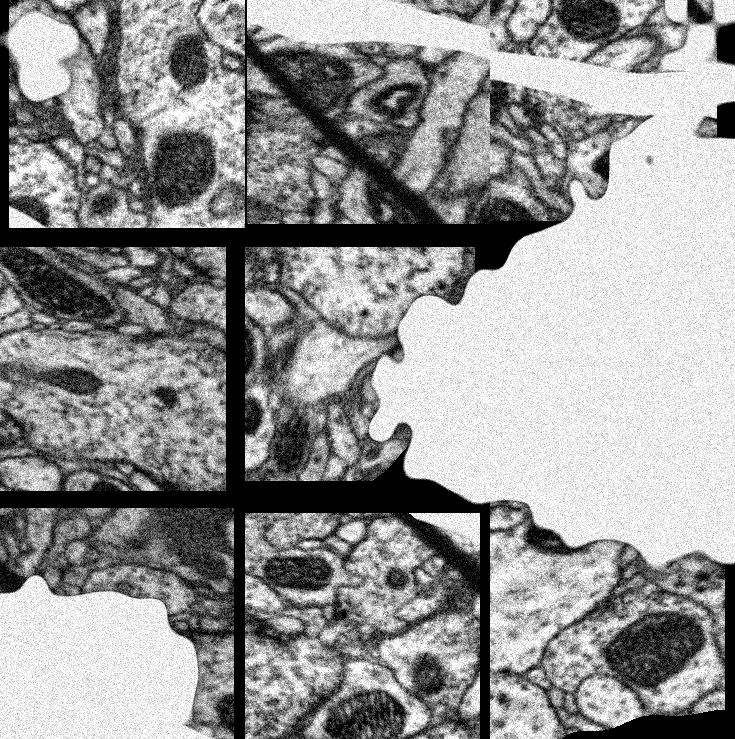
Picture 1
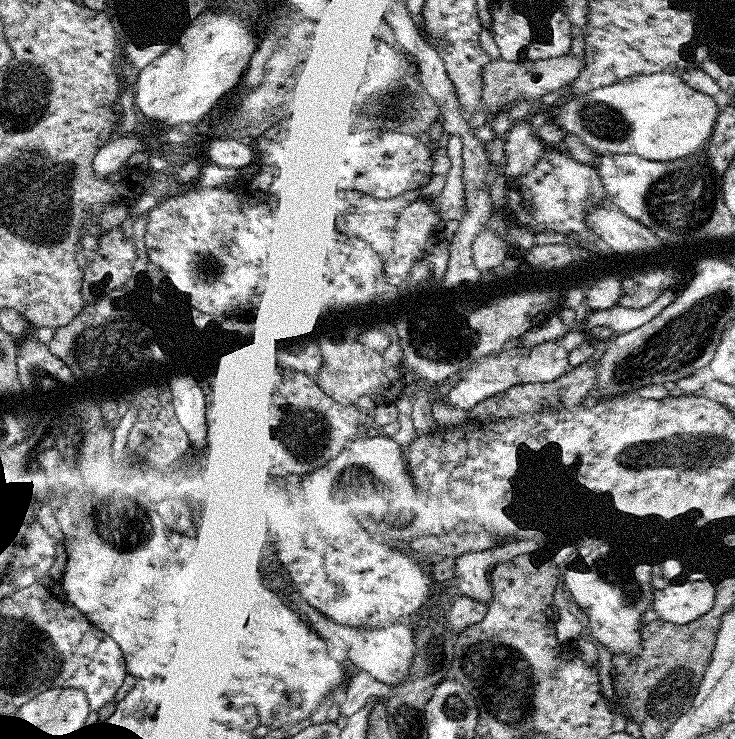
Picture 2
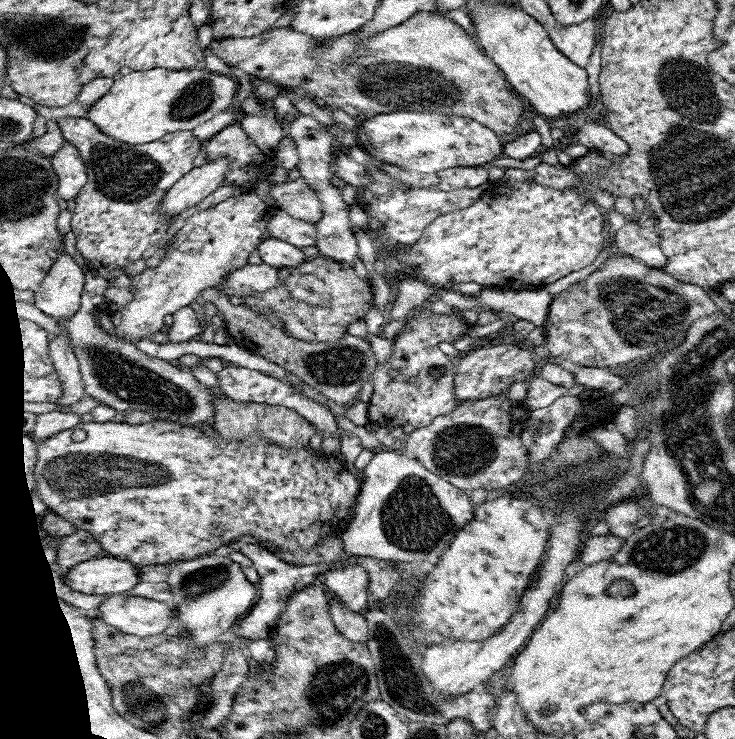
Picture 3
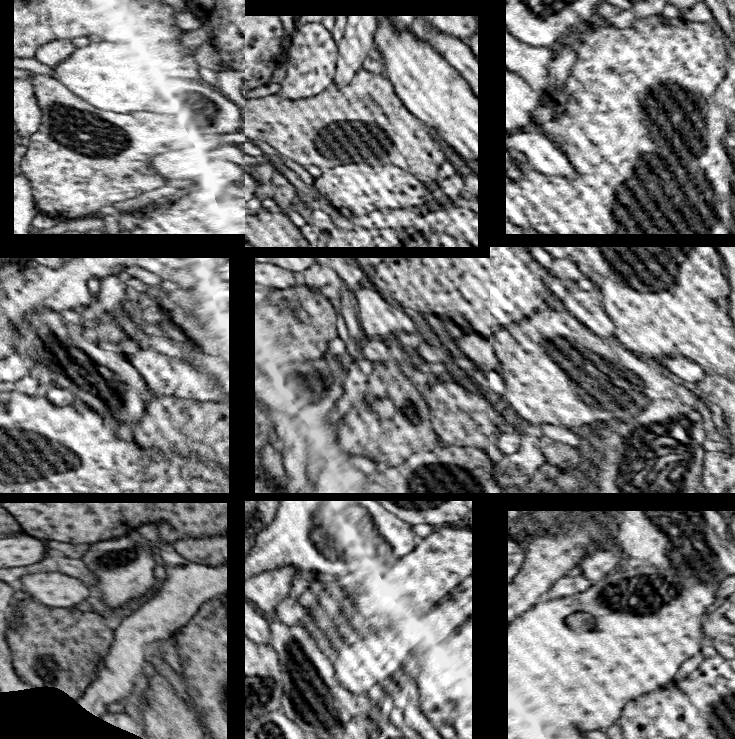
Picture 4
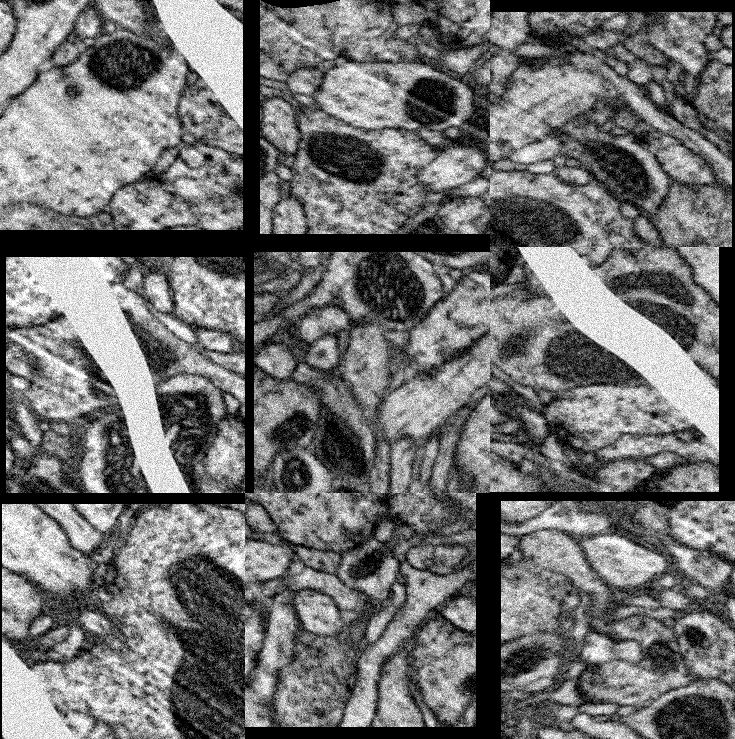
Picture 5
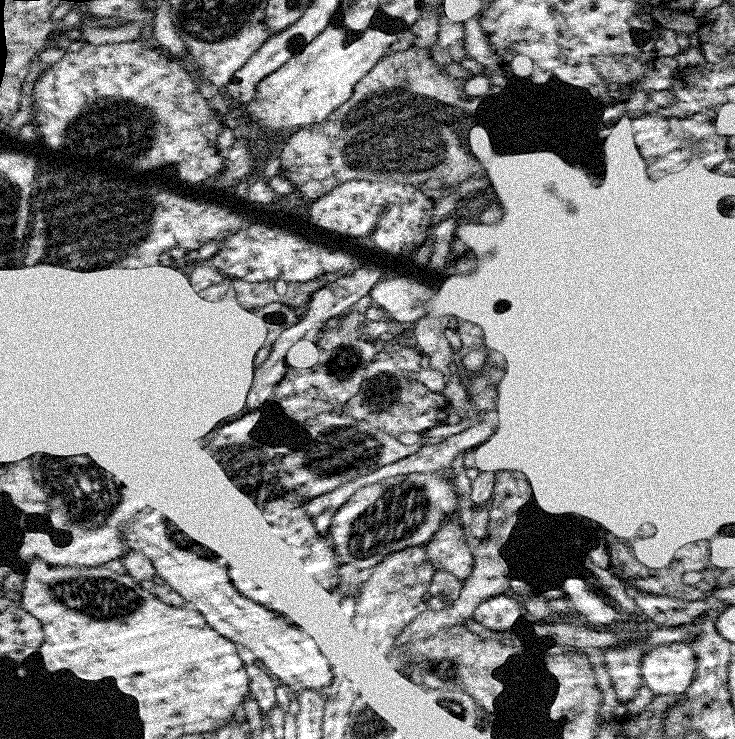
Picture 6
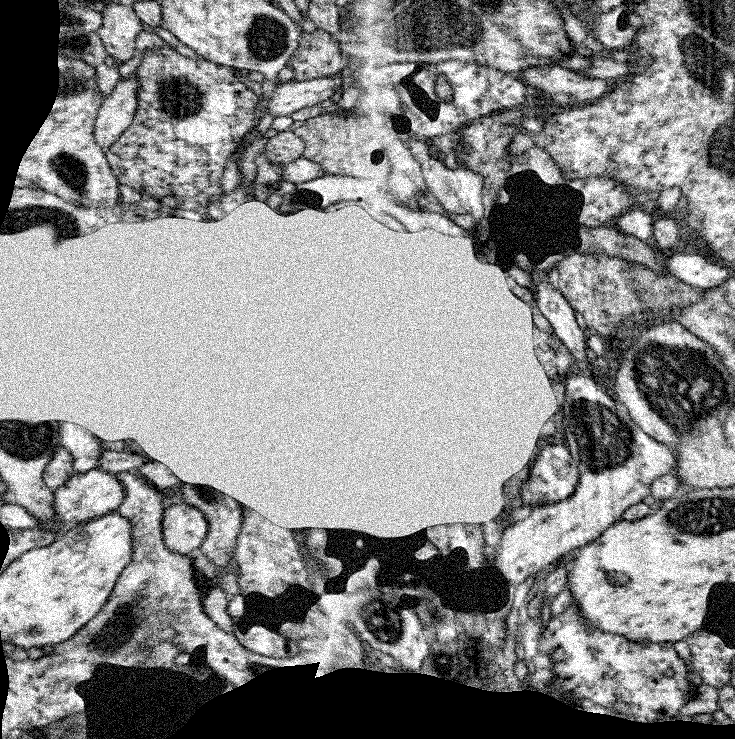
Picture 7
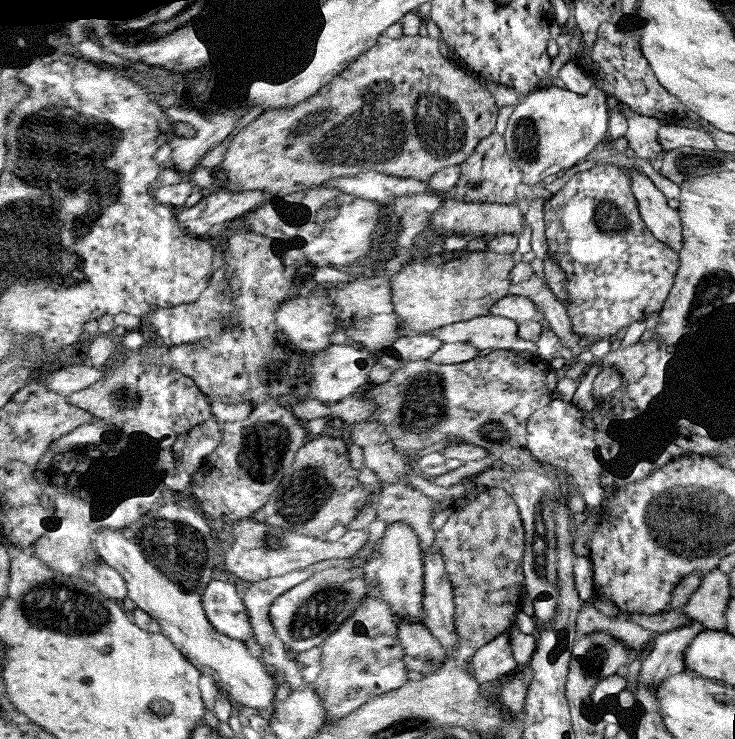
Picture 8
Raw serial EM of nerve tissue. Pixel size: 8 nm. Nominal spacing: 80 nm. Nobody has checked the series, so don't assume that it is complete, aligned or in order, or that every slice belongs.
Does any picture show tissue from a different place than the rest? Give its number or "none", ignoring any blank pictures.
none

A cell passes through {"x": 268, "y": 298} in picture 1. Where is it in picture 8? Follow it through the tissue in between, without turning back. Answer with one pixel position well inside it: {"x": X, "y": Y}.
{"x": 495, "y": 661}

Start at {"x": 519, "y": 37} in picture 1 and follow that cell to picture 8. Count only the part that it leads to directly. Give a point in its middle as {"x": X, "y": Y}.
{"x": 642, "y": 135}

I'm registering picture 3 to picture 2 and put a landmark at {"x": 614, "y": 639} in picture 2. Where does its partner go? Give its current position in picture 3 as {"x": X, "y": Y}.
{"x": 205, "y": 650}

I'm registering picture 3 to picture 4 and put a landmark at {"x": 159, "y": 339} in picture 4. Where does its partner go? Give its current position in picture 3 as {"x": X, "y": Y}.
{"x": 229, "y": 355}

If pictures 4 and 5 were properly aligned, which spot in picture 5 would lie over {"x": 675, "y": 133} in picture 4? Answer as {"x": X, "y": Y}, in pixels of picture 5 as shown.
{"x": 218, "y": 616}

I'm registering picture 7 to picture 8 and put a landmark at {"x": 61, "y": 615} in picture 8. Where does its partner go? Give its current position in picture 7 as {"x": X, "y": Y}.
{"x": 723, "y": 516}

